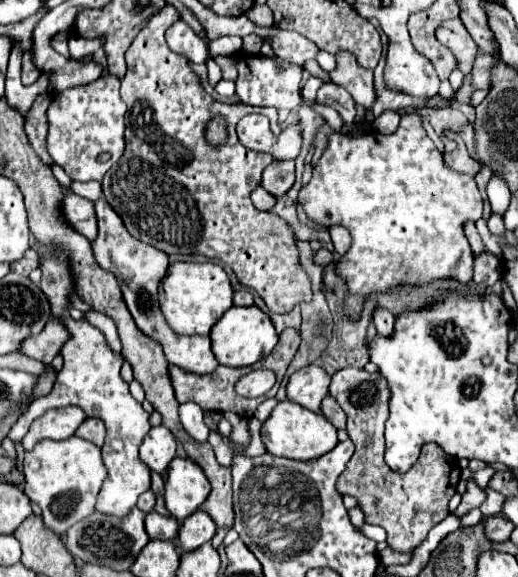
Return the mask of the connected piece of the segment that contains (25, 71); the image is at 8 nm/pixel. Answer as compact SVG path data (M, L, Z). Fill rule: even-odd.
M25 52L21 58L21 80L23 84L33 84L39 78L39 70L35 70L35 66L31 66L31 52Z

